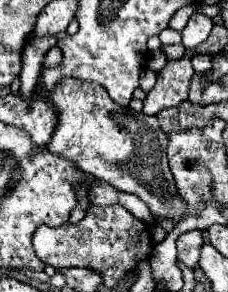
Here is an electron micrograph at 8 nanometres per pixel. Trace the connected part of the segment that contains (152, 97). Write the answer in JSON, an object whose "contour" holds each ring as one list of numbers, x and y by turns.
{"contour":[[186,53,178,61,168,61,166,67,158,73,158,81,154,89,144,99,142,111,146,115,156,115,158,111,166,107,176,107,188,99,190,79,194,75,194,69,190,63,192,55,194,53]]}

